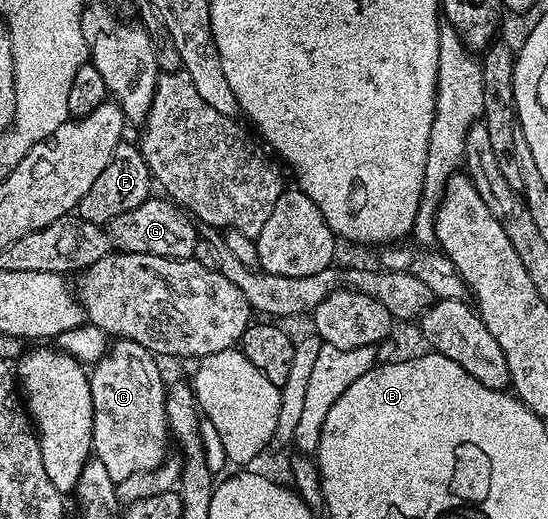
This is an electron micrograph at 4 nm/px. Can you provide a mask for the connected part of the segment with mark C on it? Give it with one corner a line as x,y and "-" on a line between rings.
118,338
107,347
105,354
93,365
92,371
89,373
90,389
92,390
92,406
94,407
93,455
100,462
104,462
104,467
107,468
108,474
112,474
112,478
116,482
128,478
130,474
151,472
153,468
160,466
163,460
167,459
166,440
168,444
168,429
166,427
166,389
168,384
167,381
162,381
162,372
158,369
157,363
159,364
159,361
156,359
154,353
149,352
144,346
140,346
140,342
132,342
131,340

